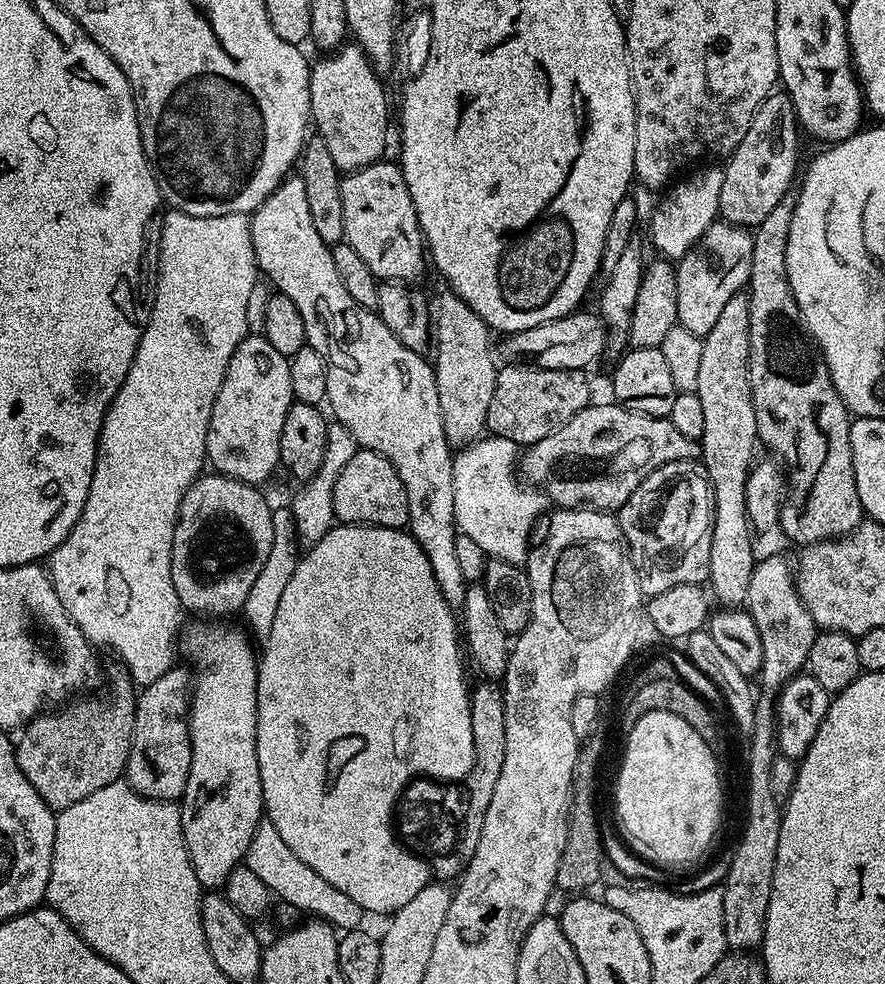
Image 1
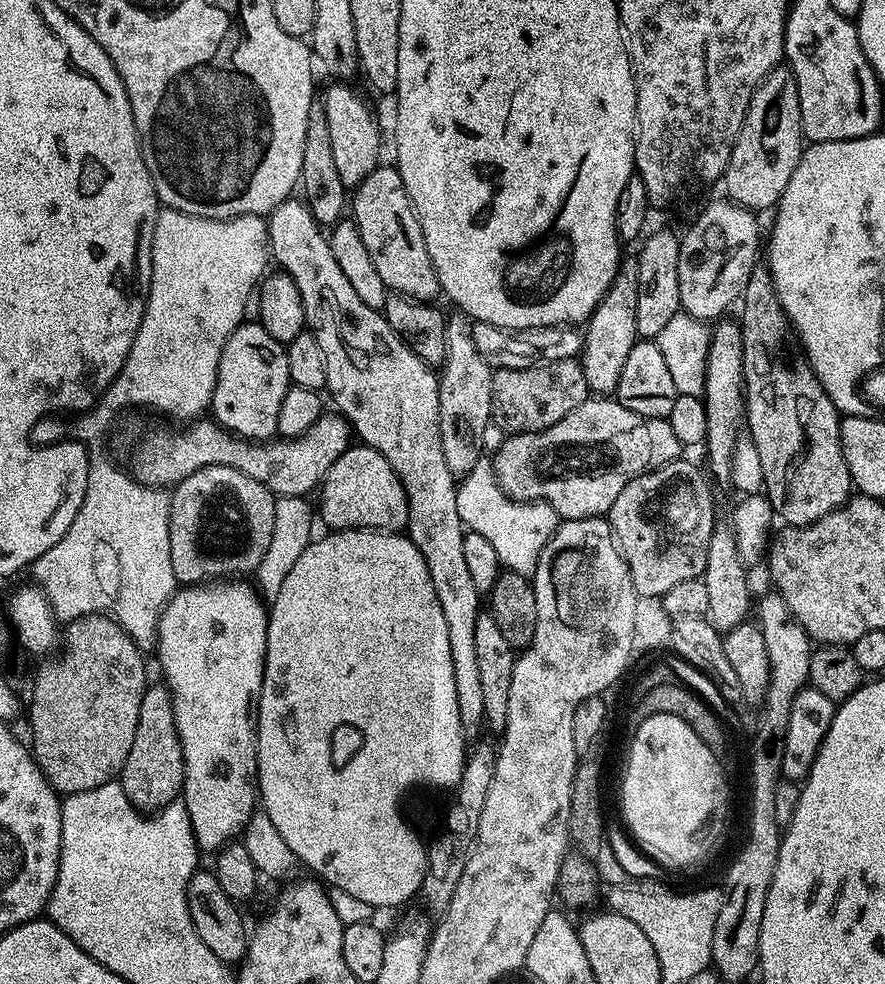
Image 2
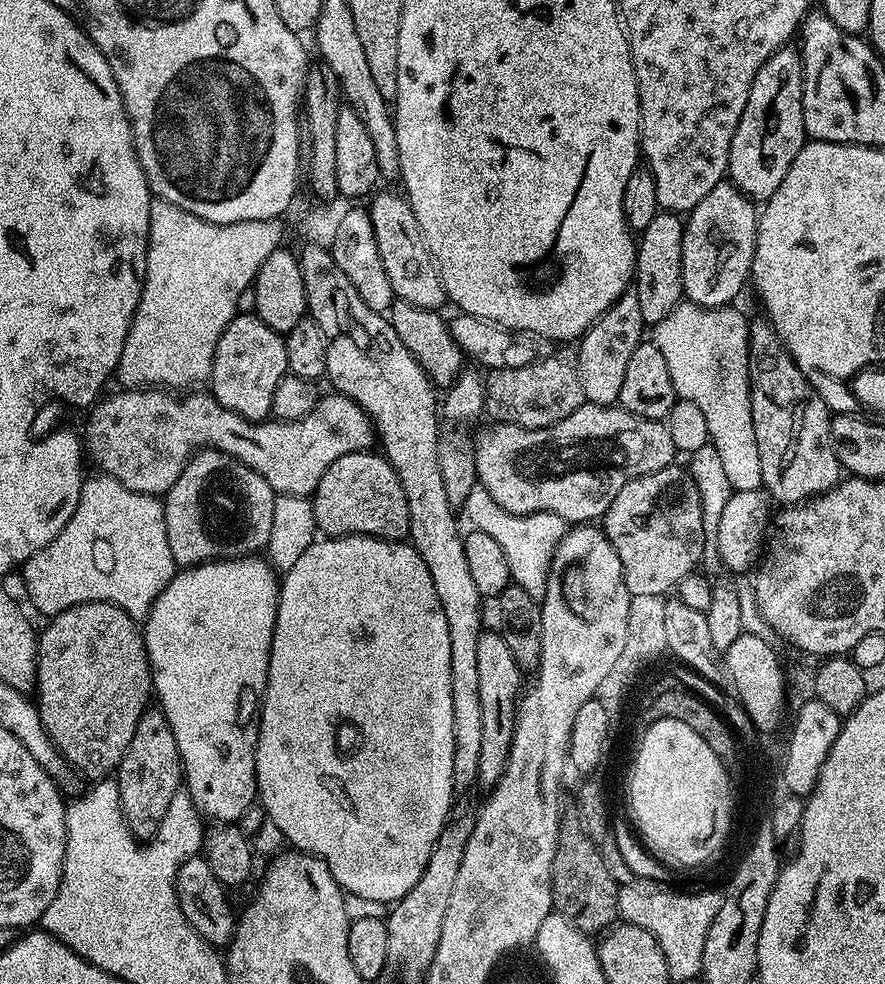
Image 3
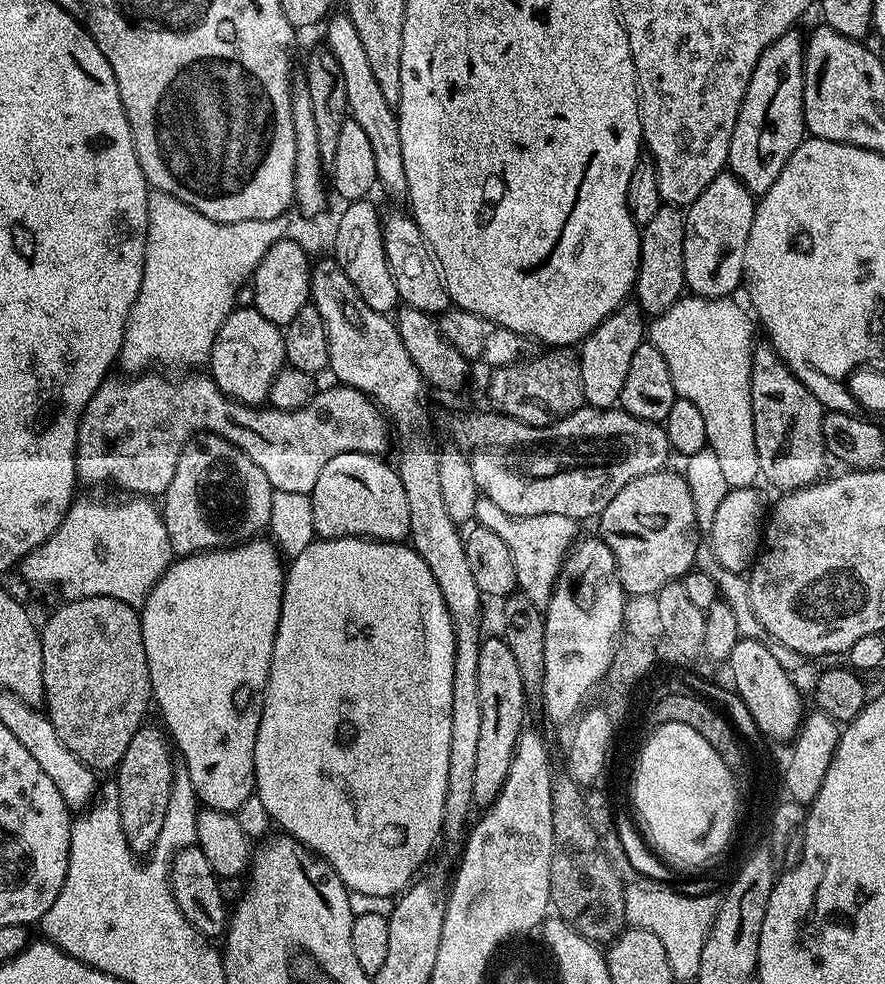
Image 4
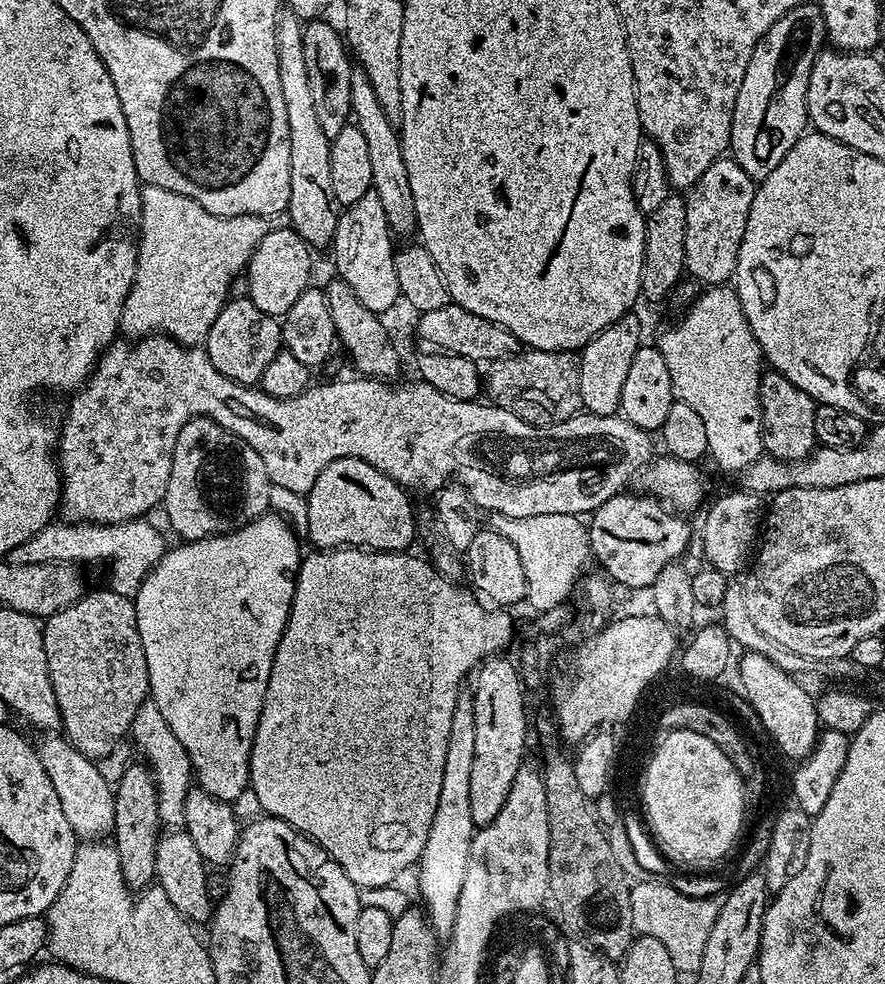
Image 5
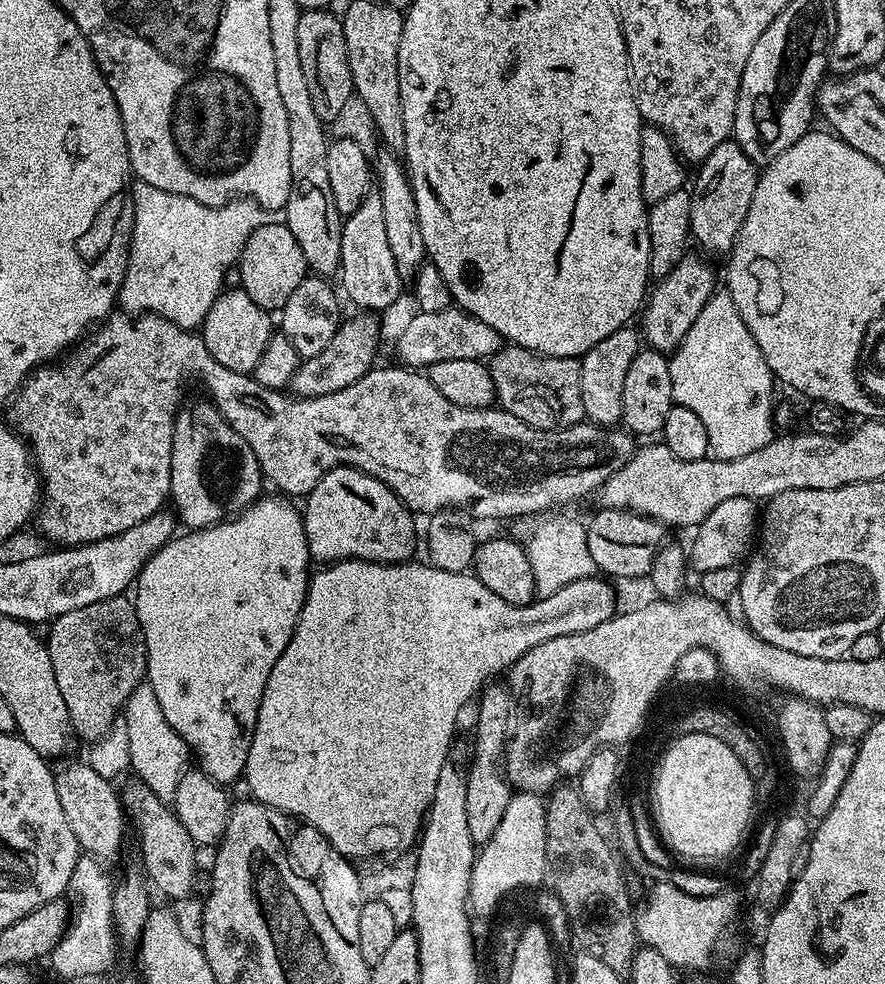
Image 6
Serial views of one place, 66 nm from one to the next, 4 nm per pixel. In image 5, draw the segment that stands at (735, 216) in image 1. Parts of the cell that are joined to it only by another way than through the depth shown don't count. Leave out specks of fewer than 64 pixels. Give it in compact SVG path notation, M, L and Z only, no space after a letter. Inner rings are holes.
M802 2L787 12L756 44L746 78L734 103L731 155L759 182L765 180L809 127L808 87L816 56L825 43L824 14L815 3Z

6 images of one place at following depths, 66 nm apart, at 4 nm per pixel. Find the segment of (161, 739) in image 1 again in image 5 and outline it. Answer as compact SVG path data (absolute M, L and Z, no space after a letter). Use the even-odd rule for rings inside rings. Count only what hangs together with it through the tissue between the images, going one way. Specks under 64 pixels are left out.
M139 764L123 772L119 782L116 782L114 795L115 826L112 831L112 838L116 840L114 851L127 889L135 892L155 879L158 826L160 827L157 784L149 771Z

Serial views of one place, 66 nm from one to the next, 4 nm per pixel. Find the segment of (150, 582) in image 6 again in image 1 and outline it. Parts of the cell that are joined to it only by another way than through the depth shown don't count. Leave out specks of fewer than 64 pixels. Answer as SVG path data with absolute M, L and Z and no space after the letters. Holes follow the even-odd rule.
M220 622L217 628L207 628L204 624L196 624L187 632L182 640L182 648L188 651L192 659L191 667L194 669L194 683L191 685L191 704L188 705L189 736L192 742L192 757L190 758L189 778L186 782L182 799L179 801L180 817L182 818L182 834L190 854L190 862L196 871L196 877L201 889L223 889L225 880L236 868L241 867L242 861L247 857L250 842L256 836L256 825L265 815L264 795L262 794L262 782L258 774L258 750L256 749L256 707L258 706L258 694L256 693L256 665L258 663L257 649L252 649L253 641L249 633L243 627L227 628L227 623Z

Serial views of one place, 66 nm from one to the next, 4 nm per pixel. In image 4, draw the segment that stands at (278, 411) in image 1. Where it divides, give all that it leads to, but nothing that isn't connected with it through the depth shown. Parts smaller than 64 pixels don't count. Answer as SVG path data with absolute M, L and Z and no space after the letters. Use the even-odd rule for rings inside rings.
M237 306L216 332L210 357L210 375L226 396L239 400L241 404L258 406L267 401L272 378L285 362L283 331L274 322L262 318L254 306Z

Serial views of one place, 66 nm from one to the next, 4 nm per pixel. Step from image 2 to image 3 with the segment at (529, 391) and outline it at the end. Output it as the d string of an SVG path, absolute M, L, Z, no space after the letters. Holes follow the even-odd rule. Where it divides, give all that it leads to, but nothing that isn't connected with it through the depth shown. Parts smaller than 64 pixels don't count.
M564 346L561 350L553 350L546 358L538 362L530 362L530 366L517 368L493 368L487 373L487 411L496 415L497 421L506 424L517 424L526 428L544 428L556 424L560 419L566 418L572 411L578 410L586 403L582 390L582 378L578 374L578 358L571 347Z

